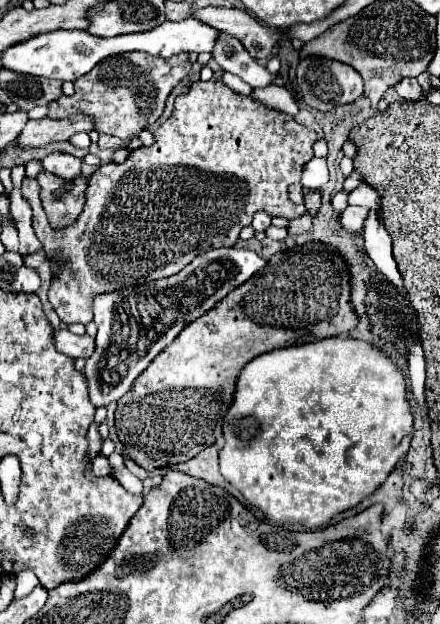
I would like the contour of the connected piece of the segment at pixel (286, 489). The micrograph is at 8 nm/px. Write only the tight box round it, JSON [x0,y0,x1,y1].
[220,337,412,531]

